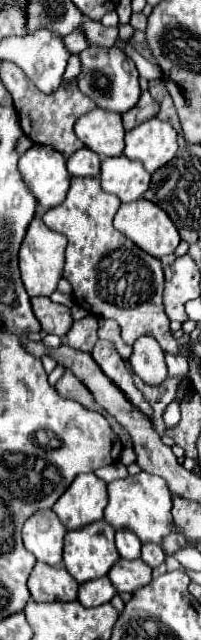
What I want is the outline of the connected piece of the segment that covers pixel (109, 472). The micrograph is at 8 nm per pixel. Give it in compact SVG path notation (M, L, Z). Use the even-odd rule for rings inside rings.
M117 461L117 463L111 463L111 465L107 465L107 467L97 469L97 471L95 471L95 475L109 483L109 481L121 479L121 477L125 477L125 475L129 475L129 473L127 473L127 467L123 467L123 465Z

